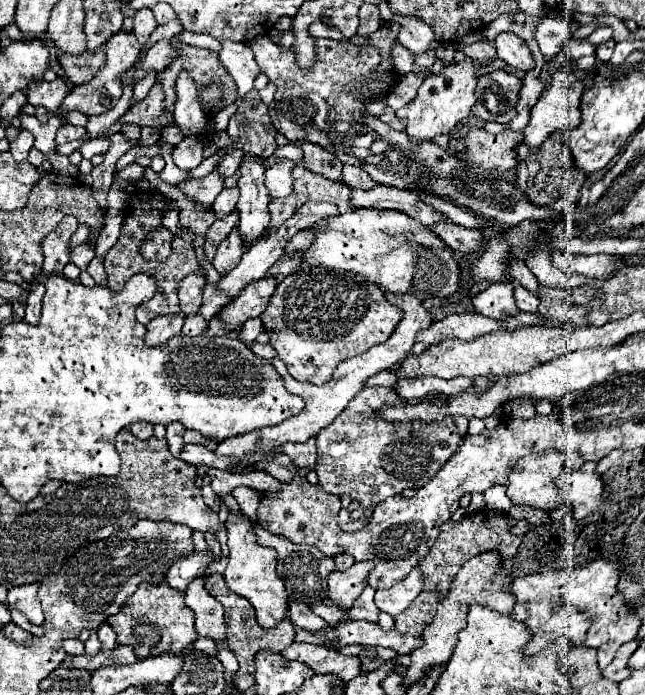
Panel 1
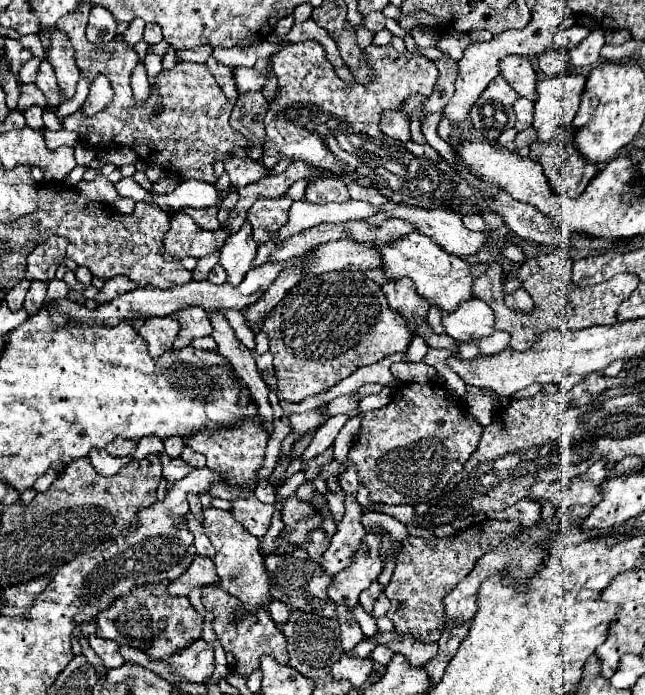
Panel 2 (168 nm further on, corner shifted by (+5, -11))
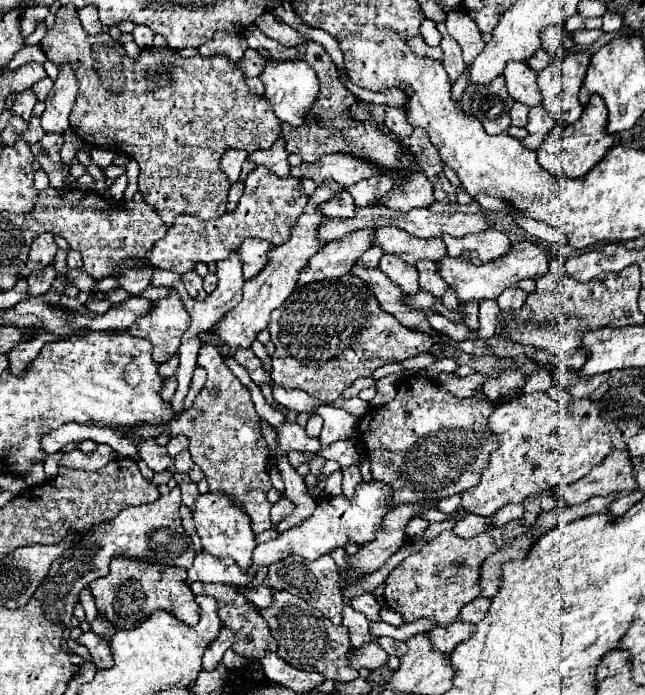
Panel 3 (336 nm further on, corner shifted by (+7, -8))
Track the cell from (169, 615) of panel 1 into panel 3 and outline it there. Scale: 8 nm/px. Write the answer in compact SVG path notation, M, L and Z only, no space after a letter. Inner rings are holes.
M115 558L111 560L111 570L105 578L97 578L89 584L99 614L113 622L117 628L133 628L147 620L153 610L167 610L175 612L177 618L185 620L185 624L197 624L199 620L199 606L195 602L195 596L191 588L183 582L187 576L185 568L175 568L175 566L161 566L161 564L145 564L139 560L129 560L129 558Z

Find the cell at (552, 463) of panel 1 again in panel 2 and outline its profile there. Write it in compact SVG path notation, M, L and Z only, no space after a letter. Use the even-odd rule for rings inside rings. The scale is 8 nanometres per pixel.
M595 461L587 473L571 479L565 483L537 483L531 489L531 499L549 499L557 511L565 511L573 505L585 505L585 503L599 503L601 497L601 485L607 481L607 461Z

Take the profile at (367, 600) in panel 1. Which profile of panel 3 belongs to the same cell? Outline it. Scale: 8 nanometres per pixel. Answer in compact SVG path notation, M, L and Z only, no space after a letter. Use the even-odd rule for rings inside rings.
M383 636L383 638L379 638L377 640L377 644L389 654L389 656L403 656L405 652L407 652L407 644L405 642L399 642L399 640L393 640L393 638L387 638L387 636Z

